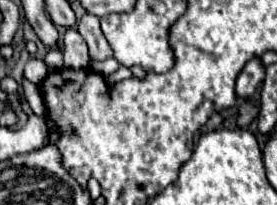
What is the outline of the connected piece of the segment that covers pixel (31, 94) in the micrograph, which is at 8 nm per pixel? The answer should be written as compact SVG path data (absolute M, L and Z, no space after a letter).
M23 77L21 85L23 87L26 100L34 114L42 116L45 113L45 107L42 97L37 91L35 84Z

